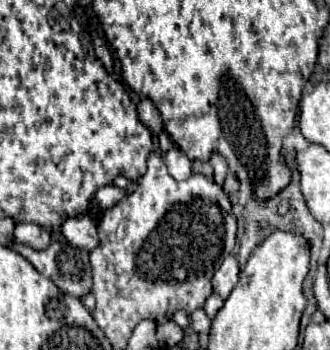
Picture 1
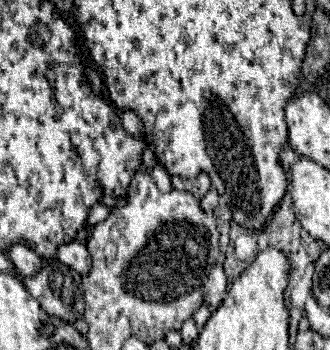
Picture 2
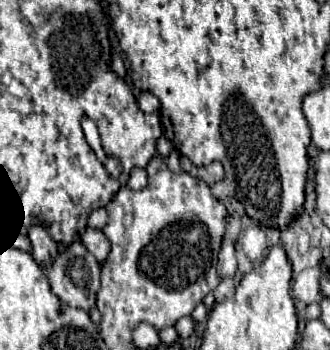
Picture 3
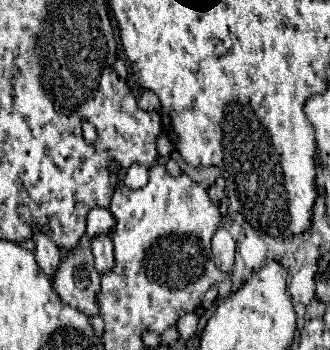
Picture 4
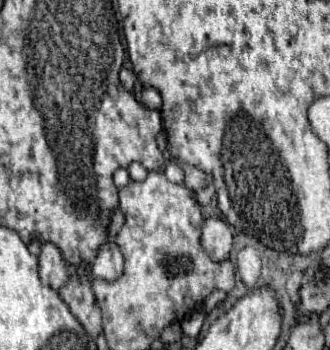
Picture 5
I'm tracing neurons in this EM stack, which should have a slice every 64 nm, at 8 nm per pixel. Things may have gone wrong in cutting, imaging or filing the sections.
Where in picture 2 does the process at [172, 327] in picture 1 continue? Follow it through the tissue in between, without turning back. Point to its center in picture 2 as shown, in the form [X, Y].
[159, 349]

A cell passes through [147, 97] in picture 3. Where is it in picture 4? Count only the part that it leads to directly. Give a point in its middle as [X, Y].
[149, 102]

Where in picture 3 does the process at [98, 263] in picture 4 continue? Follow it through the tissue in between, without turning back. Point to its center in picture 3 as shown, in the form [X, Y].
[95, 240]

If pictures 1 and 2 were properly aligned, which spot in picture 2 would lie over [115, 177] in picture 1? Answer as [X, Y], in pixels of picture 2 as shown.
[100, 194]

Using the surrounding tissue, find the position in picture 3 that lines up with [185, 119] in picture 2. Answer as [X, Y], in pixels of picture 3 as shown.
[202, 105]

